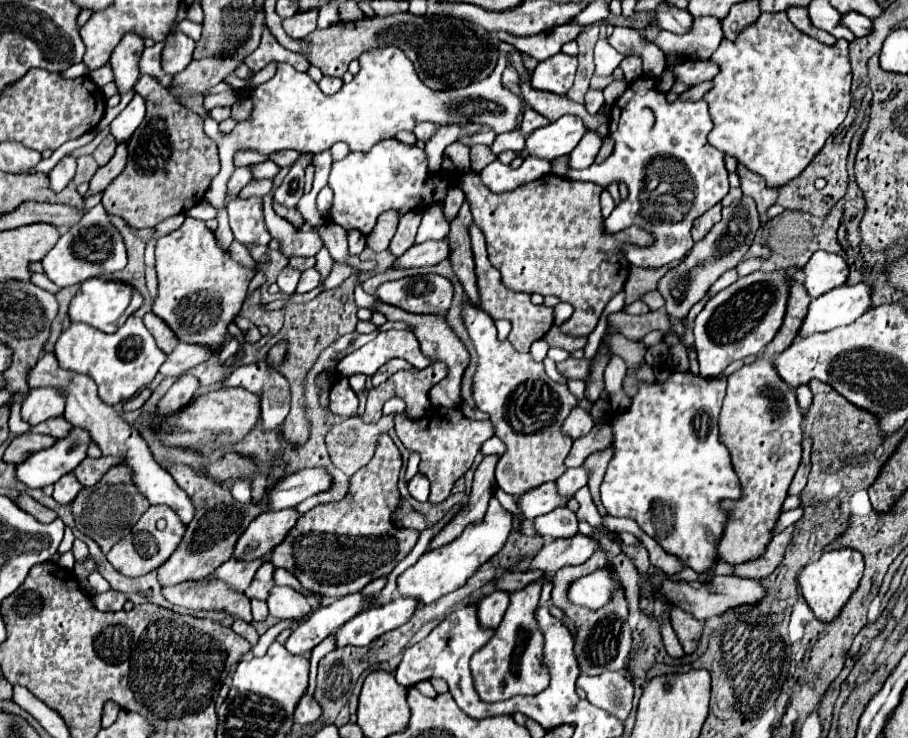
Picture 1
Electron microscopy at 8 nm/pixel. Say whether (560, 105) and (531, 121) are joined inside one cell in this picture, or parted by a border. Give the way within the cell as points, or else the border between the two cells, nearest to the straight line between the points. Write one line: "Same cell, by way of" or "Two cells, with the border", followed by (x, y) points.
Two cells, with the border (527, 106), (535, 110), (535, 112), (541, 114), (541, 116), (545, 116), (545, 118), (547, 118), (547, 120), (549, 120), (550, 123)

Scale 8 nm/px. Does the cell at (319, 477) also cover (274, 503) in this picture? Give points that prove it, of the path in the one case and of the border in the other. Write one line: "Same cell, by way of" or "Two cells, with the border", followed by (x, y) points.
Same cell, by way of (315, 480)

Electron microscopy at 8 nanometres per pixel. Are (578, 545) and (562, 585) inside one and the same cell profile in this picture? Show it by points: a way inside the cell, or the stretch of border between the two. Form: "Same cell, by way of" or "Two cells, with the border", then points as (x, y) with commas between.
Two cells, with the border (554, 575), (565, 566), (583, 564), (583, 562), (586, 562), (597, 550), (602, 550)

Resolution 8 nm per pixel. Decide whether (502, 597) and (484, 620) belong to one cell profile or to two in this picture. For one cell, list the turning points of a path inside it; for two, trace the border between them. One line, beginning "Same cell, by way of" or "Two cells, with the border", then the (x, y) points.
Same cell, by way of (496, 609)

